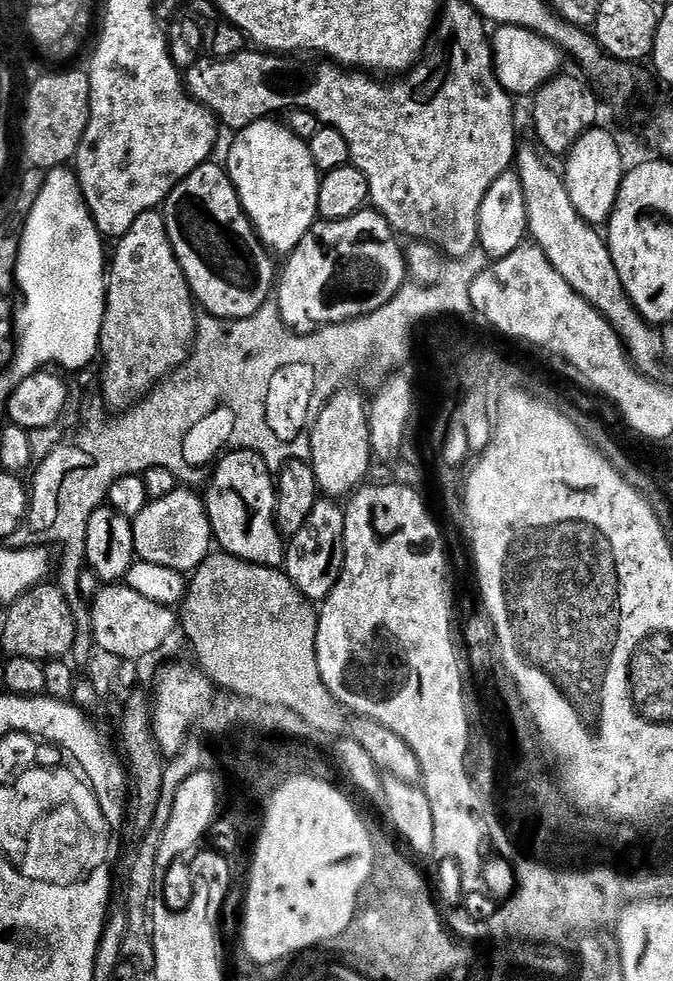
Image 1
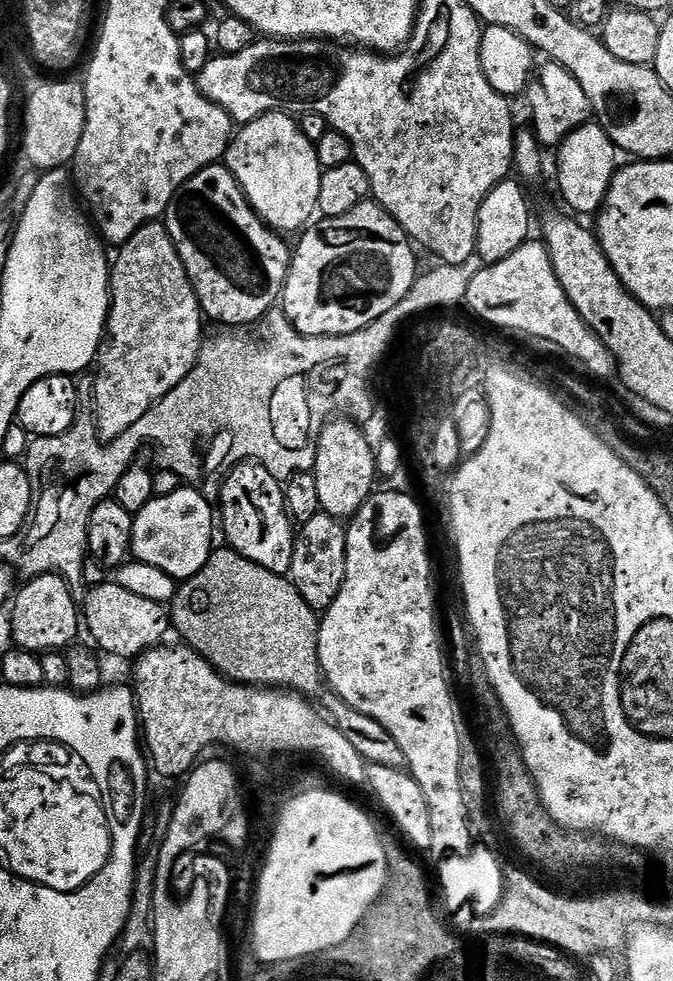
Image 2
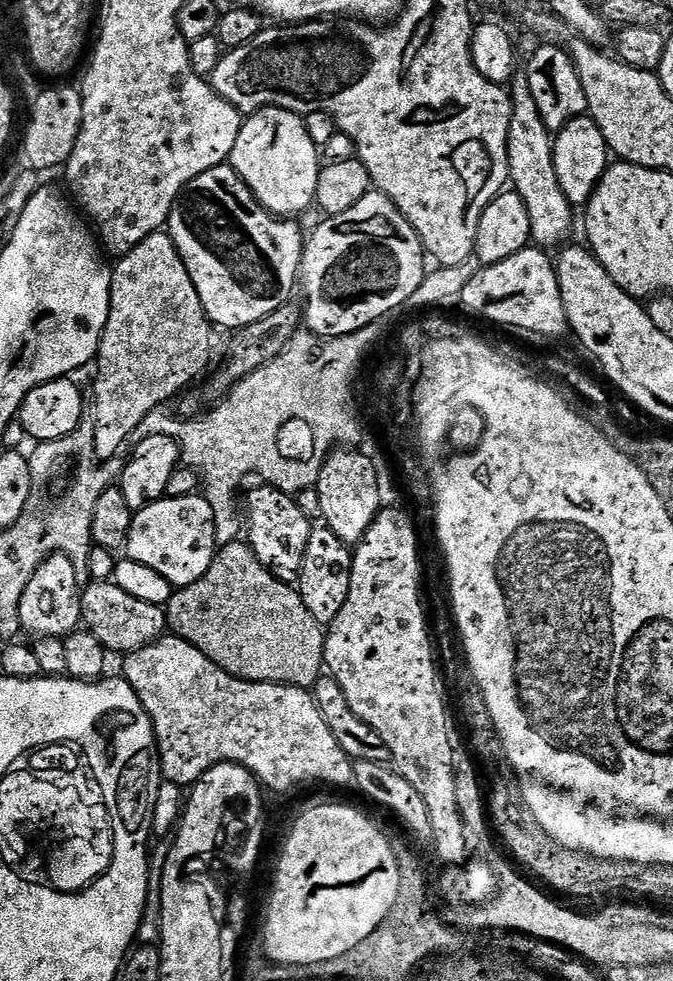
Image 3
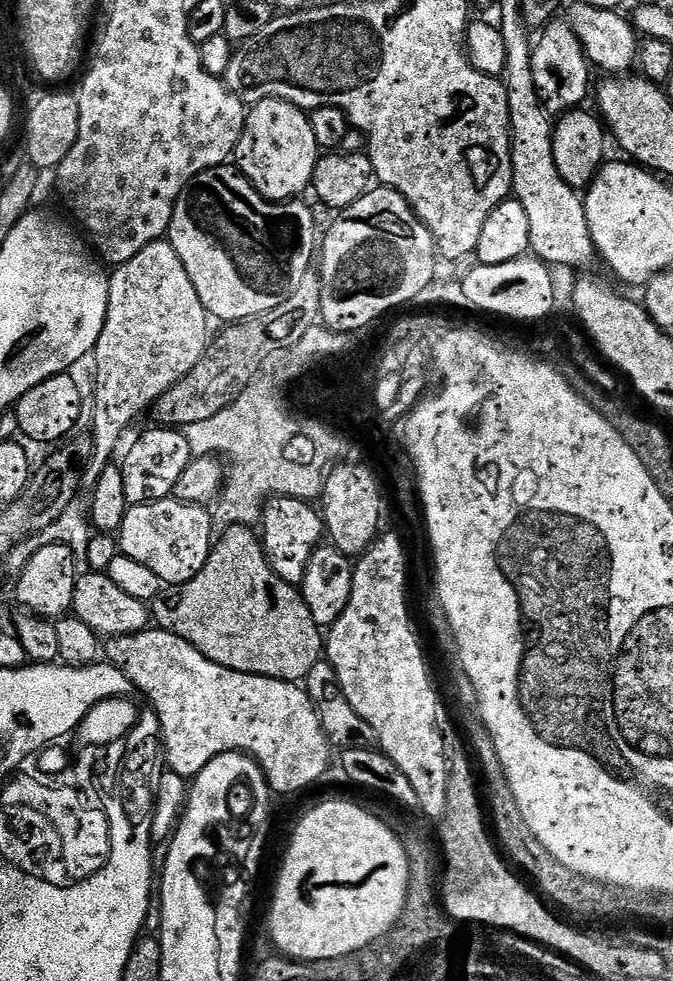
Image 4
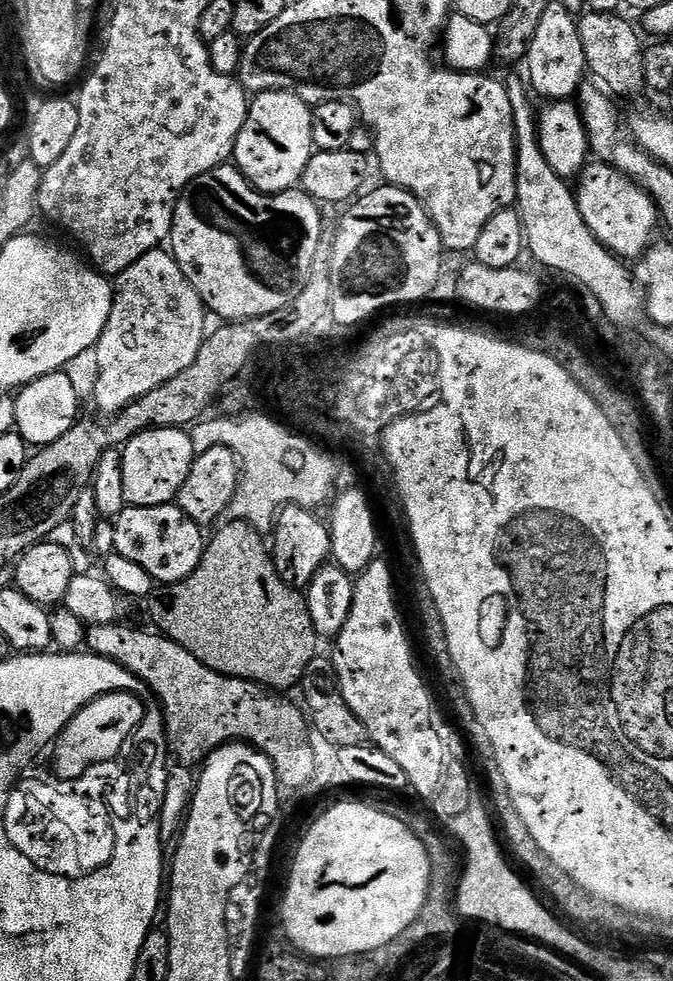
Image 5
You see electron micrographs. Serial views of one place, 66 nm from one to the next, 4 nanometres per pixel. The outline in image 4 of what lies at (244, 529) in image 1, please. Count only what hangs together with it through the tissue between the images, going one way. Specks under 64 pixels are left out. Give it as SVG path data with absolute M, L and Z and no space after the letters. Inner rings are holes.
M273 496L264 505L264 515L262 517L262 543L264 553L268 555L268 565L276 571L278 578L282 578L288 584L299 585L304 581L306 566L314 554L314 550L320 547L325 539L324 518L319 511L312 509L313 505L306 500L295 500L289 496Z

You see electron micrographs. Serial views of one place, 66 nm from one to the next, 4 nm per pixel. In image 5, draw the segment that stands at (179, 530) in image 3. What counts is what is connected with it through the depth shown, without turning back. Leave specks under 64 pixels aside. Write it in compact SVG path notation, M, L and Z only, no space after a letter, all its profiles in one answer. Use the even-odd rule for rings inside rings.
M173 502L149 508L125 507L114 520L115 555L130 558L146 570L153 581L161 585L176 584L190 575L197 566L206 547L206 536L203 536L201 525L195 524L184 513L179 503Z

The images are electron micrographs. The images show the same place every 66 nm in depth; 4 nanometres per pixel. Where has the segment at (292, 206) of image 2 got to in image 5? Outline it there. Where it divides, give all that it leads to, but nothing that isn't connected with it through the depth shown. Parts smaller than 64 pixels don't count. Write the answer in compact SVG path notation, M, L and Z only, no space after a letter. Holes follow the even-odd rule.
M261 92L249 103L242 134L238 134L234 164L259 192L287 192L300 184L313 151L309 101L298 98L293 92Z

